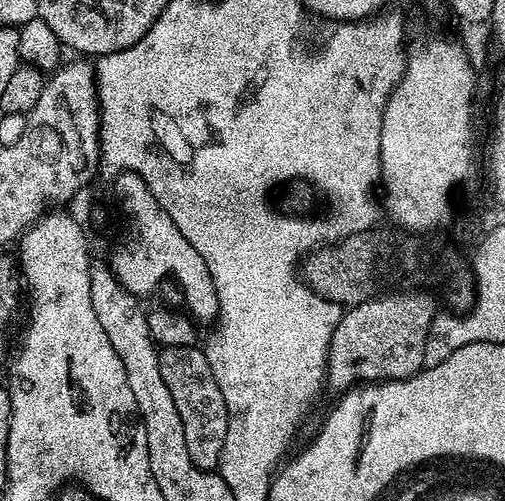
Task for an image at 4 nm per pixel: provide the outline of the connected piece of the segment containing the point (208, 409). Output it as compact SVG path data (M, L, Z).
M197 345L164 346L159 352L158 365L181 418L190 459L199 469L216 470L228 430L228 408L206 352Z

